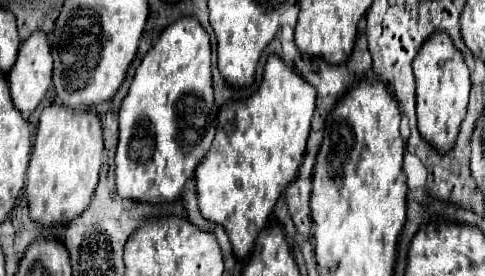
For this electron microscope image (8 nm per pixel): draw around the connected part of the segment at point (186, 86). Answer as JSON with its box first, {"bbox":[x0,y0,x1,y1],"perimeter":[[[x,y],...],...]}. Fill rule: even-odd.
{"bbox":[117,16,215,202],"perimeter":[[[183,16],[163,30],[141,60],[119,110],[117,192],[139,202],[173,202],[209,152],[215,136],[211,44],[195,16]]]}

